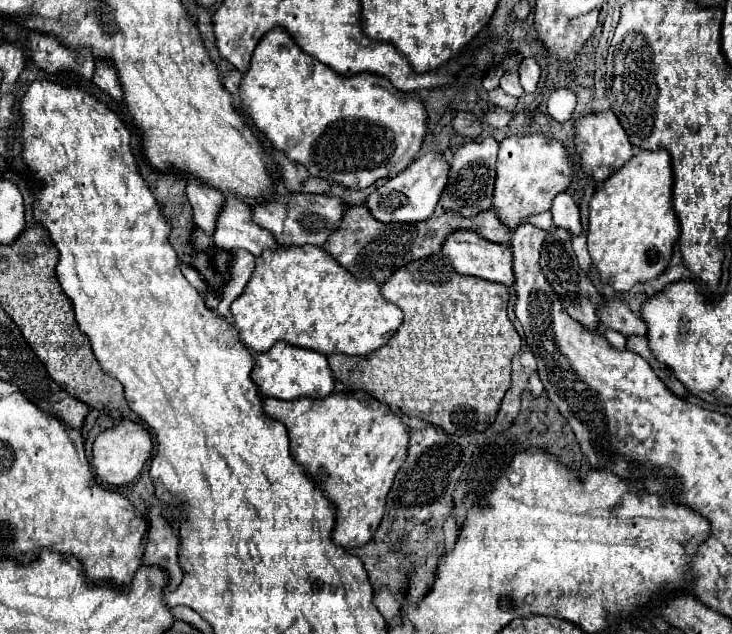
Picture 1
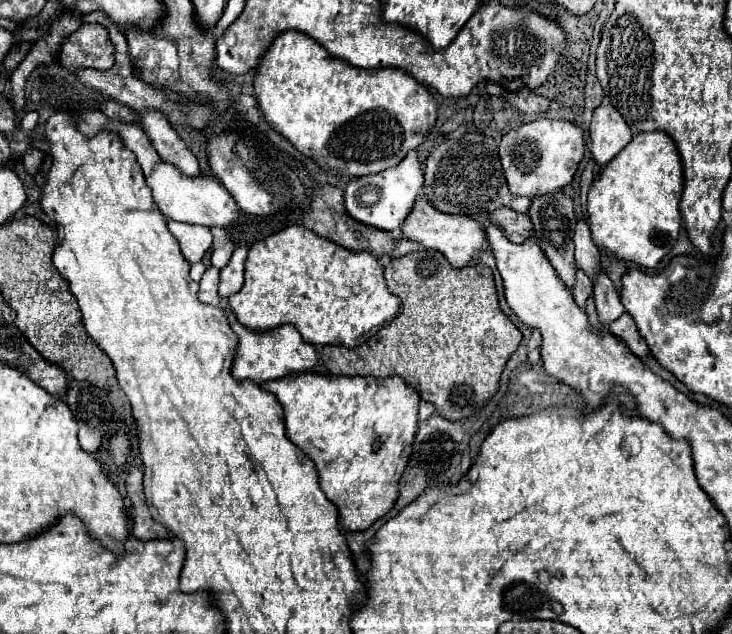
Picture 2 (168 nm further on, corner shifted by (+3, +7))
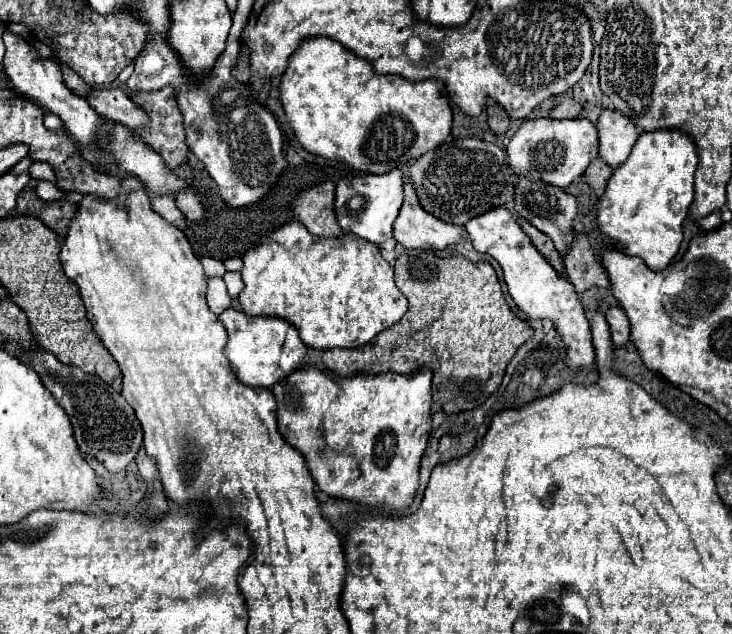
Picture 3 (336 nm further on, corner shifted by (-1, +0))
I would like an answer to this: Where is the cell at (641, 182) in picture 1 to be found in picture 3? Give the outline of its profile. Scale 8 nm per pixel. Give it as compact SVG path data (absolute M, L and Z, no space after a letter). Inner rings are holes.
M654 130L654 132L644 132L628 160L614 168L612 178L608 180L608 186L604 194L596 202L596 216L598 216L598 228L600 232L610 238L614 244L626 248L622 250L624 254L638 256L644 260L644 264L650 270L664 270L672 258L676 256L680 242L682 242L682 222L688 216L688 208L694 198L694 170L696 170L698 158L696 158L696 148L694 142L680 130Z

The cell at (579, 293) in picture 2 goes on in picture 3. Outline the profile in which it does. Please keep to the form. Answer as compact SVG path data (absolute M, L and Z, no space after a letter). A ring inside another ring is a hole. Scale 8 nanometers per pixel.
M576 234L572 246L574 246L570 250L572 254L564 260L564 266L566 266L566 278L574 284L576 292L582 294L592 286L607 288L607 282L609 288L610 283L607 281L606 273L594 258L586 236Z

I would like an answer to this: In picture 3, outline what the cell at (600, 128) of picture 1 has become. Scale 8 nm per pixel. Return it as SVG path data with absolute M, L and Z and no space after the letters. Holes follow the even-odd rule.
M602 110L596 128L600 140L598 156L612 168L620 166L628 158L634 142L638 140L636 126L618 110Z

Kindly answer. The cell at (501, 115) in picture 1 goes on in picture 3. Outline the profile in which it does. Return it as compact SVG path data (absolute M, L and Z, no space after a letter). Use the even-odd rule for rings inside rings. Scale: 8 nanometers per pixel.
M564 100L554 110L550 110L548 116L550 118L558 118L558 120L562 120L562 118L578 118L580 110L582 110L580 102L576 102L576 100Z

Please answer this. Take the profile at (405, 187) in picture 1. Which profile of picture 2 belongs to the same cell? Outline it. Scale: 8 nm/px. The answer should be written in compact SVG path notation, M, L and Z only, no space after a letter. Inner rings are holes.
M410 151L396 167L390 167L376 175L352 179L344 189L344 209L352 219L356 219L362 225L382 231L394 231L402 225L402 219L406 219L406 215L410 213L410 207L414 205L414 199L418 197L422 185L424 175L420 169L420 161L416 157L416 151Z

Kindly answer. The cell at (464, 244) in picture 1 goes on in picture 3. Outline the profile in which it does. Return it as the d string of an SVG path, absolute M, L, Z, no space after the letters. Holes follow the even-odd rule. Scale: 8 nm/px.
M406 180L404 184L404 196L406 200L394 224L394 238L404 248L408 250L420 248L436 252L436 250L446 250L464 238L464 228L442 222L420 206L416 190L412 188L410 180Z

